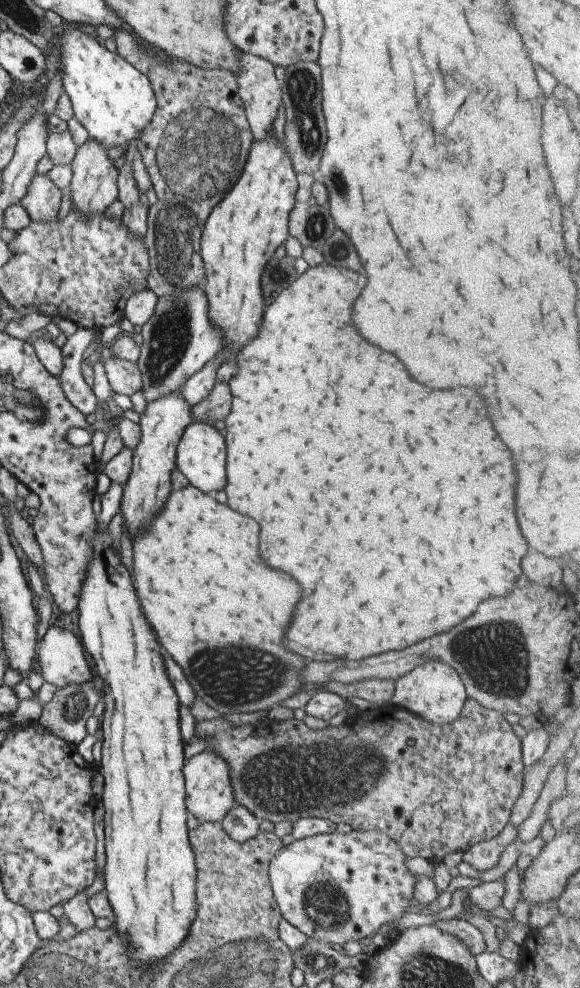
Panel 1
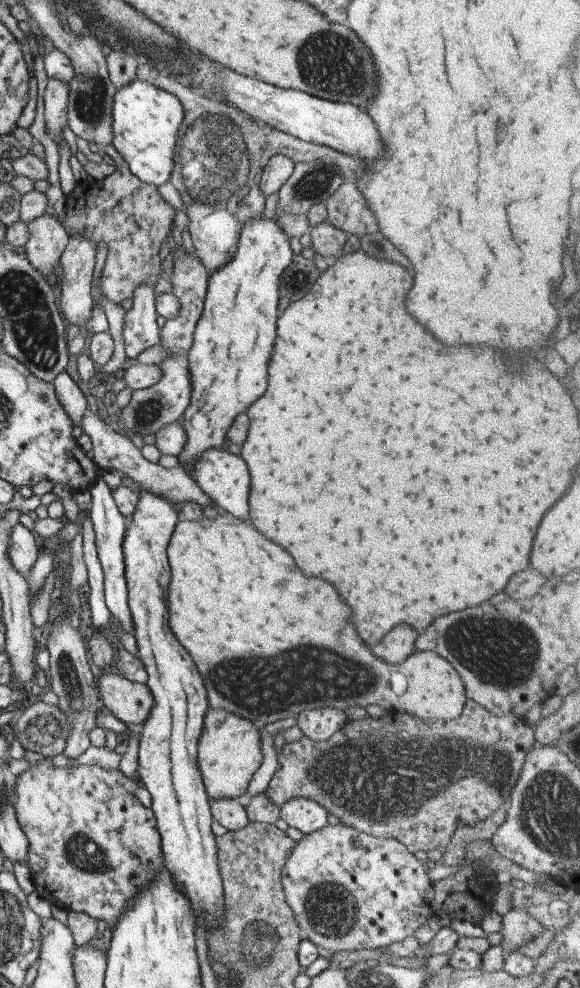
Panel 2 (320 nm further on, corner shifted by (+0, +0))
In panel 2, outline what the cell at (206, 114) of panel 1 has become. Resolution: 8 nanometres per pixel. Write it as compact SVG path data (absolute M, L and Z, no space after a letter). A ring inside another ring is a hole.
M138 61L136 80L149 82L155 88L175 96L183 108L183 121L176 139L175 166L169 182L185 205L187 230L195 248L195 256L205 266L207 275L233 259L241 224L245 224L253 216L262 216L264 197L259 189L259 182L262 169L271 156L283 154L293 163L325 162L337 166L343 179L350 182L355 182L357 172L362 173L365 169L362 160L359 164L347 154L341 154L327 146L295 139L289 134L257 123L229 104L197 96L185 84L159 74L147 62Z

